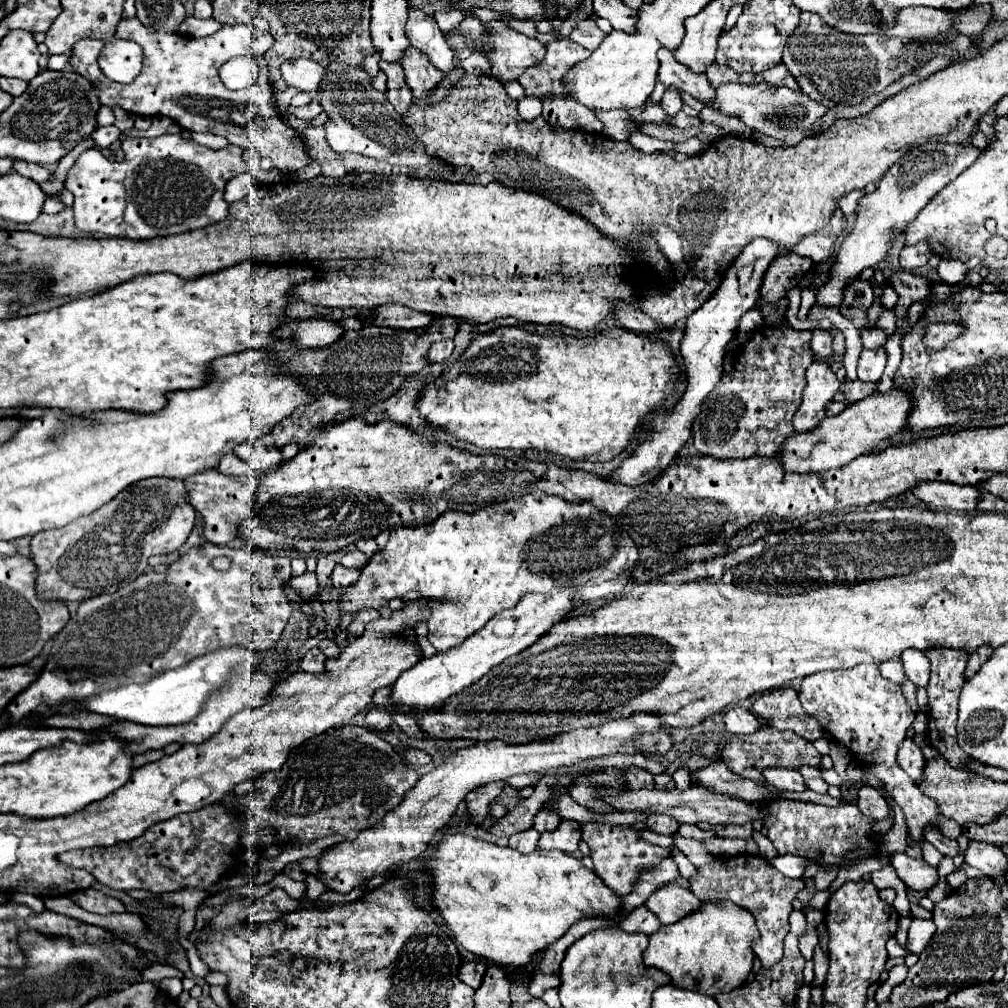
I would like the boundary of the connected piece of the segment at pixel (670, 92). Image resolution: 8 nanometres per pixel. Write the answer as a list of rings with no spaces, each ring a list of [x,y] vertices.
[[[668,88],[666,94],[664,94],[664,98],[662,98],[662,102],[660,102],[660,106],[666,110],[668,116],[674,116],[676,112],[680,112],[680,108],[682,108],[680,92],[674,90],[674,88]]]

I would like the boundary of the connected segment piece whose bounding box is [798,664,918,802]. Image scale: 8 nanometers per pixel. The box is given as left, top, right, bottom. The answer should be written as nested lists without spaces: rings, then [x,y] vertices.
[[[860,664],[860,666],[850,668],[850,670],[824,670],[824,672],[810,674],[808,678],[802,680],[798,694],[800,694],[800,702],[802,702],[804,710],[808,714],[814,714],[820,720],[820,724],[822,724],[824,730],[828,730],[830,734],[834,734],[834,738],[840,744],[844,744],[862,764],[866,764],[868,770],[872,774],[876,774],[888,786],[888,792],[892,796],[896,792],[898,794],[898,802],[900,800],[908,802],[908,794],[916,792],[918,786],[898,766],[898,762],[896,762],[896,750],[898,750],[898,744],[906,738],[906,730],[910,728],[910,724],[914,720],[914,712],[912,712],[910,704],[906,702],[906,698],[902,694],[902,688],[898,684],[886,680],[878,672],[876,664]]]

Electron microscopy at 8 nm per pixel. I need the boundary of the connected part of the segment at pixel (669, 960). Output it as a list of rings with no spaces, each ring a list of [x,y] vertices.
[[[730,901],[703,903],[695,913],[662,926],[650,936],[650,946],[644,950],[644,964],[666,972],[676,986],[716,996],[746,982],[754,964],[752,944],[758,938],[760,932],[752,912]]]

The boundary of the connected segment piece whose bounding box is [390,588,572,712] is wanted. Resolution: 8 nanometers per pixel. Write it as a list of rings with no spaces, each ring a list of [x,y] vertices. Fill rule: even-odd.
[[[570,588],[548,592],[548,594],[526,594],[516,604],[516,608],[496,614],[496,618],[492,618],[488,626],[484,626],[484,630],[478,630],[476,634],[472,634],[468,642],[462,642],[460,646],[446,650],[444,654],[422,658],[416,666],[412,666],[412,670],[406,670],[404,674],[400,674],[400,678],[390,686],[392,702],[398,704],[400,710],[406,710],[406,712],[412,712],[416,708],[428,710],[442,704],[450,696],[462,692],[466,686],[472,686],[474,682],[478,682],[484,674],[488,674],[494,666],[502,664],[508,656],[514,656],[526,650],[528,646],[532,646],[544,632],[550,630],[554,622],[566,616],[570,608],[572,608]]]

